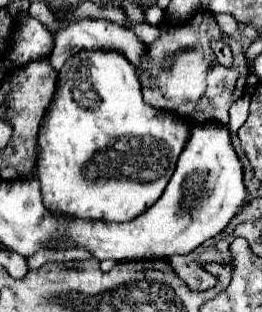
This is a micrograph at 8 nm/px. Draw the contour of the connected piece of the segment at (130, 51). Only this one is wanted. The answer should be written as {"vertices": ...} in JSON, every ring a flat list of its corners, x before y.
{"vertices":[[85,19,85,21,75,21,71,25,67,25,65,29,59,29,55,33,55,49,49,57,51,65,59,71,63,67,63,63,73,55,79,53,81,49,113,49,117,53,121,53,137,71,143,69,143,57,147,55,147,49,141,41,137,41,135,33,131,29,123,29,117,23,109,23,105,19]]}

